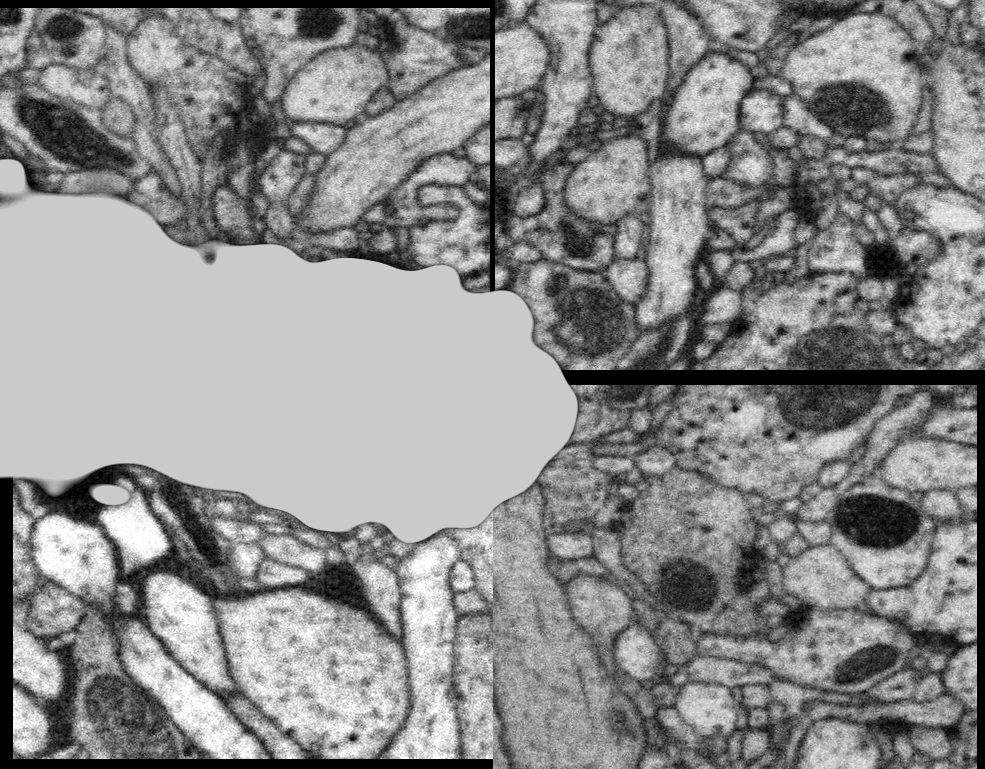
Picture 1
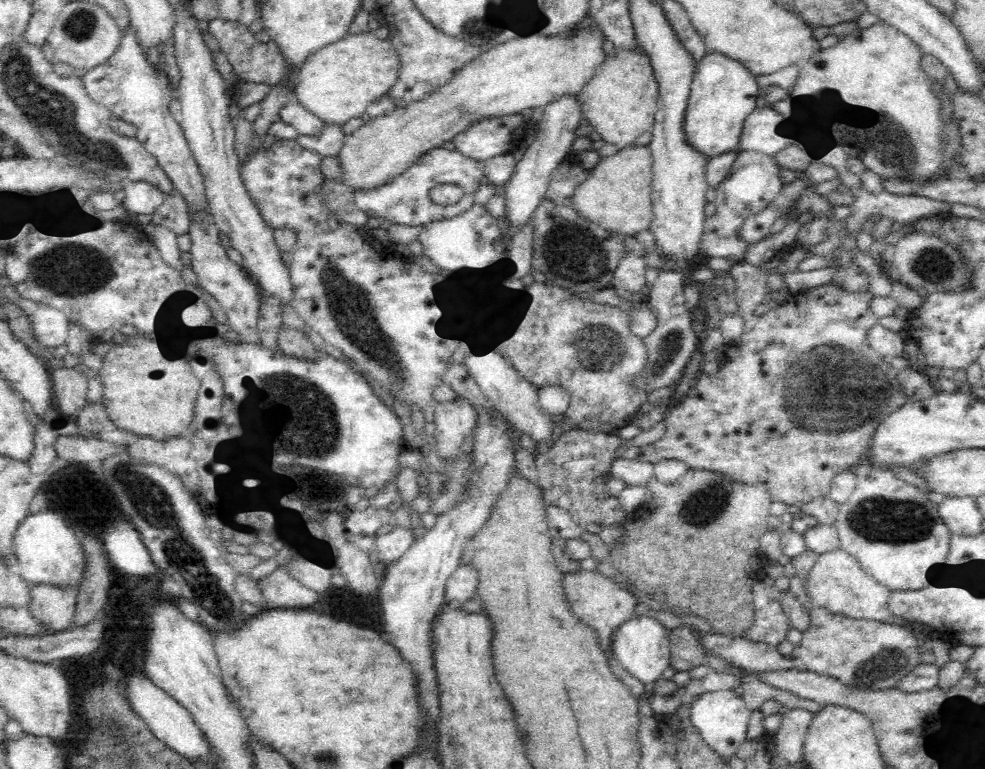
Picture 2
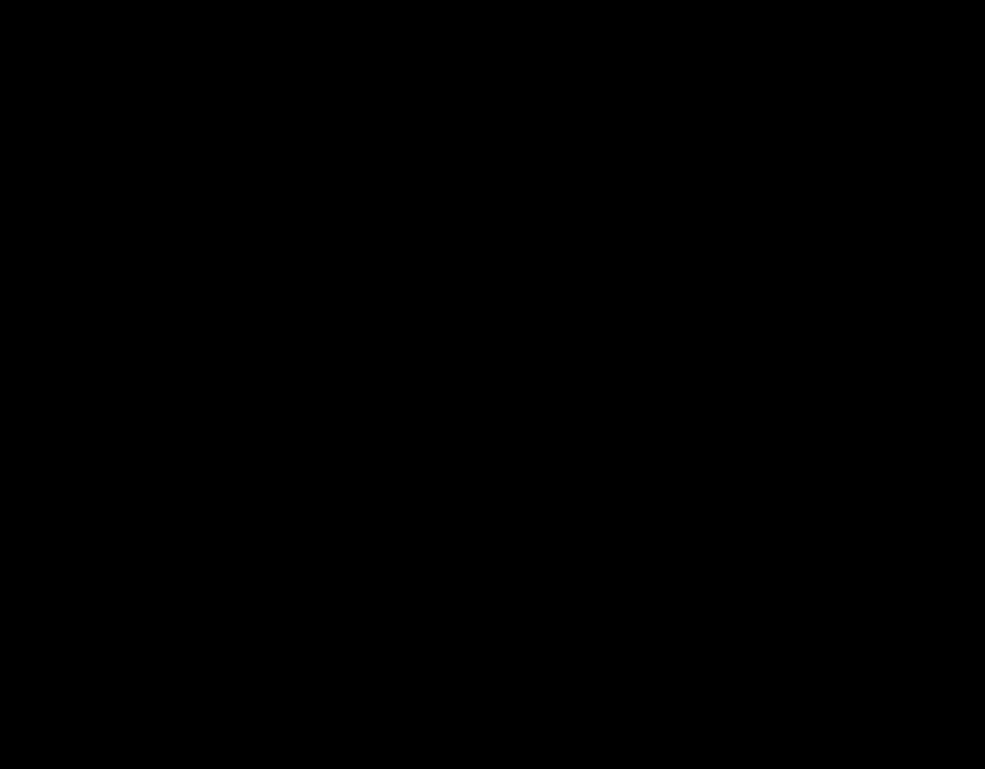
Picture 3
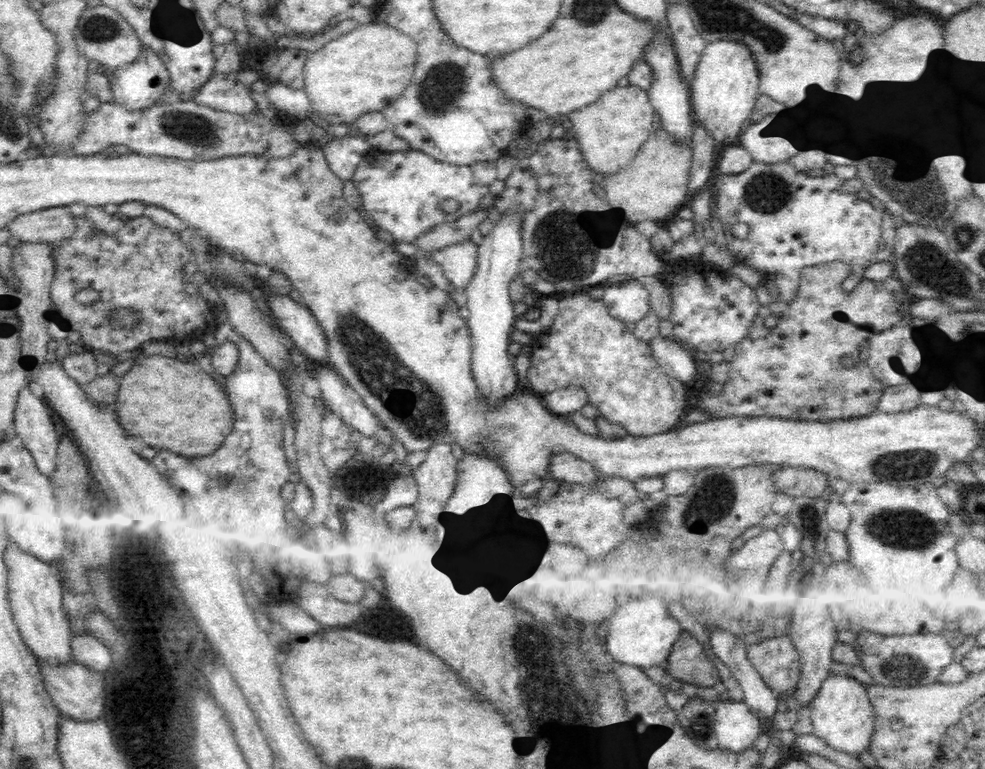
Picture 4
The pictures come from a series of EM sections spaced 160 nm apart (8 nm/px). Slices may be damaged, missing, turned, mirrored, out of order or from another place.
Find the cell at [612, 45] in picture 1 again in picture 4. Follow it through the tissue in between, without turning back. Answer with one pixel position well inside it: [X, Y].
[609, 132]

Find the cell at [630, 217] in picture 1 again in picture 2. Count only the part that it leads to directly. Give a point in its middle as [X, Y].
[631, 274]

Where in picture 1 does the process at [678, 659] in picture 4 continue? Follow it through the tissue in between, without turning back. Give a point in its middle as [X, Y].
[678, 640]

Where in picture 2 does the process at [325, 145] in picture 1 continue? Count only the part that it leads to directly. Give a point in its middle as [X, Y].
[306, 124]

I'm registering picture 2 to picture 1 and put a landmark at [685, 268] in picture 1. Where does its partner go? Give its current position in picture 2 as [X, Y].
[683, 283]

